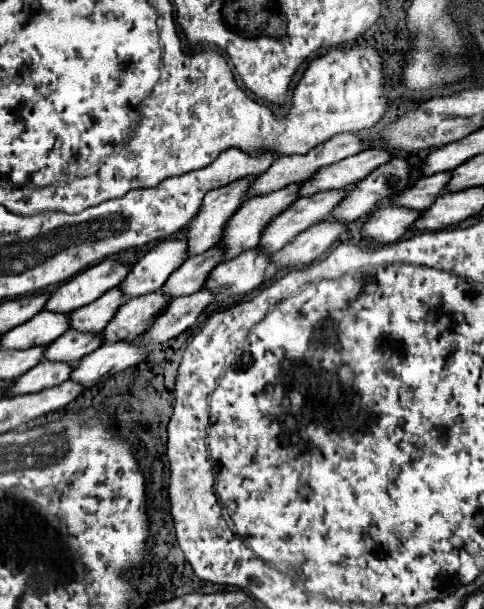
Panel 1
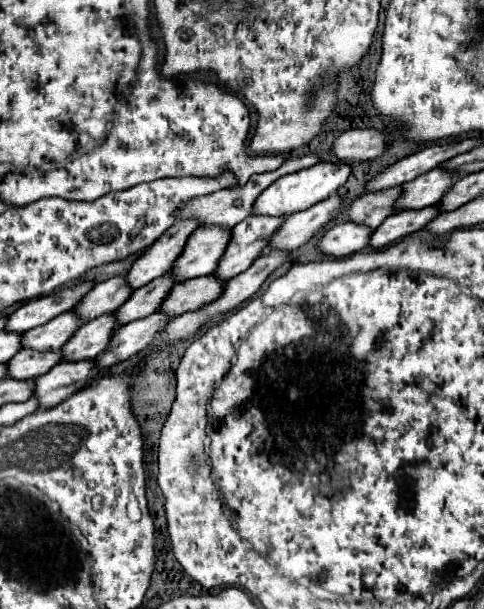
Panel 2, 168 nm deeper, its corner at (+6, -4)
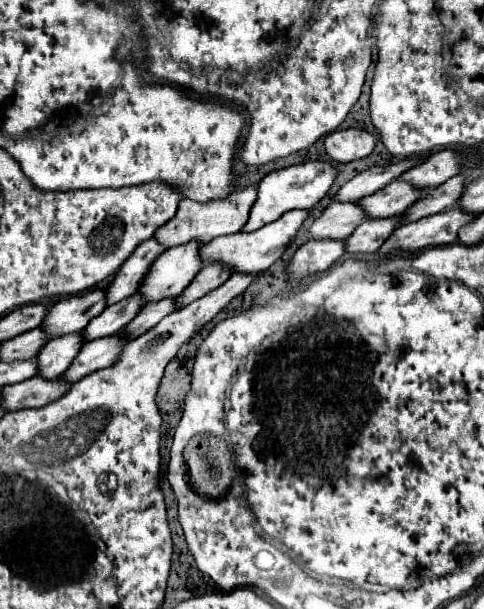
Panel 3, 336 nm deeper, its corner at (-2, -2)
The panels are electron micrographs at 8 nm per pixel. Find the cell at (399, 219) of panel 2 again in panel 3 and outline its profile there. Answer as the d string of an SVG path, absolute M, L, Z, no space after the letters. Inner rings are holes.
M380 218L380 220L364 220L352 236L346 240L348 252L376 252L400 226L400 218Z

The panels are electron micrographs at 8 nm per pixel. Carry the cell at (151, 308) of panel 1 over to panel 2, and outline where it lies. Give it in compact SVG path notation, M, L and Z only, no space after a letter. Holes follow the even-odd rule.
M104 314L96 320L84 322L70 340L60 348L64 362L76 362L76 360L92 360L104 348L108 346L108 338L118 328L118 324L112 324L112 316Z

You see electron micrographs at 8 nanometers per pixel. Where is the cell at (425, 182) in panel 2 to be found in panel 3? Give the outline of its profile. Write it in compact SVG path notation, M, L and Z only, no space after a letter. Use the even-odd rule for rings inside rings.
M396 180L376 194L364 198L360 204L370 218L392 218L404 214L404 210L408 210L408 206L412 206L412 202L418 202L424 194L426 190L416 190L410 182Z

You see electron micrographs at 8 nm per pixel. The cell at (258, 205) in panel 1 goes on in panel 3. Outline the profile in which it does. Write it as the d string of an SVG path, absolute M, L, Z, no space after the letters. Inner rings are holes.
M192 240L188 244L168 248L168 254L160 254L156 258L138 292L142 292L148 302L180 296L204 266L200 246L202 242Z

